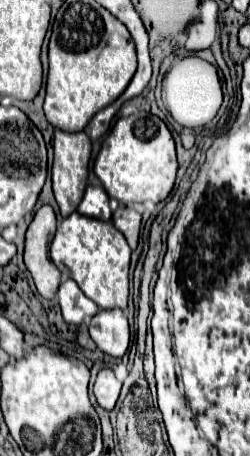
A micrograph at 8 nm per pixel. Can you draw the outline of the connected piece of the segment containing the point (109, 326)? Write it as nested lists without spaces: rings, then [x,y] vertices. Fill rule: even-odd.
[[[120,308],[100,310],[90,320],[90,336],[102,352],[114,358],[124,356],[124,352],[130,346],[126,314]]]

